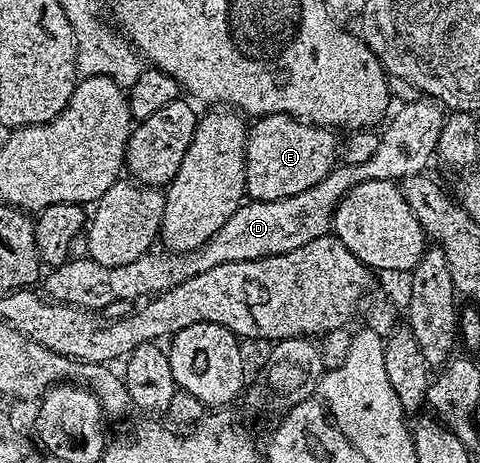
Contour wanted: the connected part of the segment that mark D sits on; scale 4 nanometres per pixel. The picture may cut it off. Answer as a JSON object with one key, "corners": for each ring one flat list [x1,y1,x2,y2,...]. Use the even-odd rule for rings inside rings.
{"corners":[[432,98,417,99,421,100,413,100,410,104,403,105,397,113,392,113,393,121,391,116,384,125,386,128,385,132,380,133,379,147,372,158,367,158,367,162,336,165,322,182,317,182,315,186,289,199,269,203,242,203,235,214,201,248,193,248,187,252,153,250,141,255,134,262,115,267,105,267,88,256,71,258,50,271,52,273,45,282,45,288,43,287,44,293,58,303,67,303,93,312,97,309,97,312,101,312,112,302,136,301,166,292,167,289,181,285,188,278,203,274,214,266,278,256,289,253,317,237,328,235,338,202,355,185,371,180,400,182,411,174,430,167,429,159,434,159,447,112]]}

